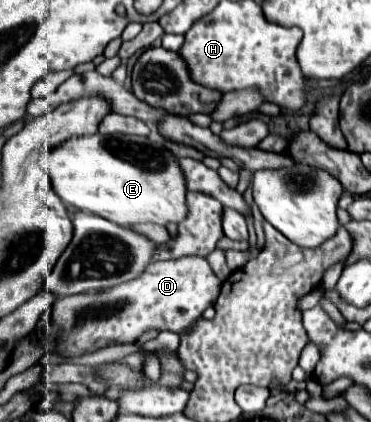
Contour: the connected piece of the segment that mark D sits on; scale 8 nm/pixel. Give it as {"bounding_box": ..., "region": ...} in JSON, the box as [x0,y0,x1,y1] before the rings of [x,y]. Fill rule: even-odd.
{"bounding_box":[52,256,222,358],"region":[[[182,256],[176,260],[160,260],[150,264],[144,274],[128,284],[120,284],[96,294],[76,294],[60,298],[52,306],[54,326],[60,330],[58,354],[76,358],[104,346],[134,344],[148,330],[188,334],[202,312],[218,298],[222,282],[216,278],[208,262],[200,256]]]}

